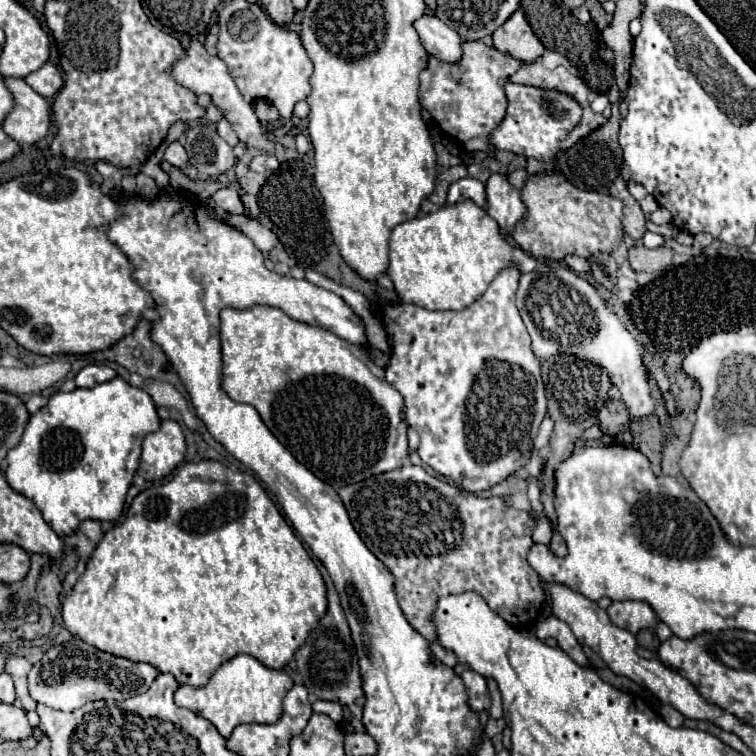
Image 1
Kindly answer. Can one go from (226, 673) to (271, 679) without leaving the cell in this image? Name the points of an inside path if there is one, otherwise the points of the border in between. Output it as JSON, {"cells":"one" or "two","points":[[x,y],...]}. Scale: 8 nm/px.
{"cells":"one","points":[[250,662]]}

